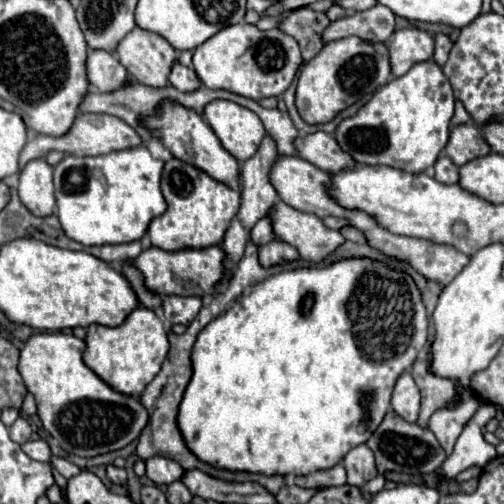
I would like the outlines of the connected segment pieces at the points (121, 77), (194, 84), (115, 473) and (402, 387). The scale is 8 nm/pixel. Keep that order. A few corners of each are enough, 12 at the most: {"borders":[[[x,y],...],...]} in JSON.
{"borders":[[[90,50],[88,80],[112,92],[128,80],[126,68],[106,50]],[[178,62],[172,68],[170,84],[180,92],[194,92],[202,86],[192,68]],[[114,464],[106,466],[112,484],[126,482],[126,470]],[[404,372],[392,394],[392,410],[416,422],[420,392]]]}

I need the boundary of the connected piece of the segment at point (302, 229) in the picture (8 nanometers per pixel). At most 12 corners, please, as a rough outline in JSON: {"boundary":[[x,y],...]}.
{"boundary":[[278,202],[274,232],[312,264],[346,240],[318,216]]}

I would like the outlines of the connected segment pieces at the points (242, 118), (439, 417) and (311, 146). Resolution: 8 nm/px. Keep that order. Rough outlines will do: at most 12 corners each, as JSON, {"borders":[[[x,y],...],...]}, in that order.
{"borders":[[[228,100],[204,108],[222,146],[240,162],[266,134],[252,110]],[[468,396],[454,410],[432,414],[428,426],[444,452],[452,454],[456,438],[478,410]],[[326,132],[296,138],[300,158],[324,172],[356,164]]]}

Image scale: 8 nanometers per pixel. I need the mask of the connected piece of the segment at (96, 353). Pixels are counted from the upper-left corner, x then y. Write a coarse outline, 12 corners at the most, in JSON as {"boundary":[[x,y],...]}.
{"boundary":[[136,308],[88,326],[84,364],[140,396],[168,354],[164,324]]}

